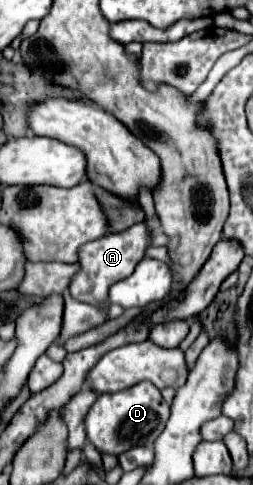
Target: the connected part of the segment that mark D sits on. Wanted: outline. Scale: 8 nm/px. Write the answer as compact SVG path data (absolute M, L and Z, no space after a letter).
M140 382L138 386L118 394L100 394L86 416L86 434L100 452L118 456L134 446L152 446L164 430L168 416L170 406L164 402L160 390L152 382Z

